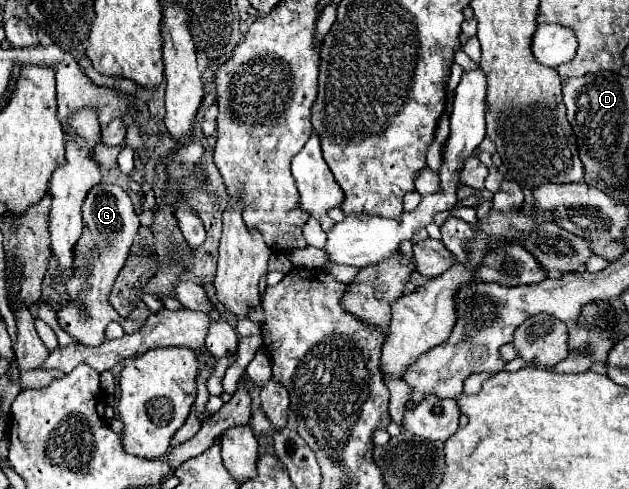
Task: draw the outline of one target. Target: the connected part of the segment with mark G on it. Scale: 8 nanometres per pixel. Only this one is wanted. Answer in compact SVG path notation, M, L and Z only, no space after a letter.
M95 185L83 203L83 235L75 245L73 277L67 281L67 291L71 295L69 305L65 305L57 317L61 329L79 339L83 345L99 345L105 341L105 327L111 321L119 321L119 315L109 305L107 295L119 275L121 267L129 257L129 249L139 229L139 217L131 203L129 193L119 185Z

